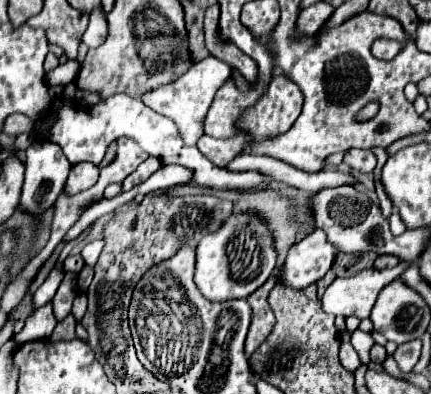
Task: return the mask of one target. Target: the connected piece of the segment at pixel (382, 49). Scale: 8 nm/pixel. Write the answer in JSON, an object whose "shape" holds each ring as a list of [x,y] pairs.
{"shape":[[[379,38],[372,44],[371,51],[376,59],[388,61],[388,59],[394,59],[402,51],[402,46],[399,41]]]}

